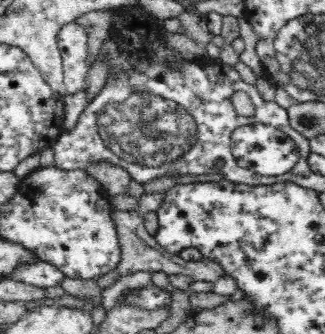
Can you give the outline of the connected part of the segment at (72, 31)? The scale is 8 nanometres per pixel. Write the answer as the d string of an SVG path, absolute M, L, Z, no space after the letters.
M78 22L63 24L58 31L57 43L64 68L66 95L75 95L83 90L90 68L87 65L89 33Z

